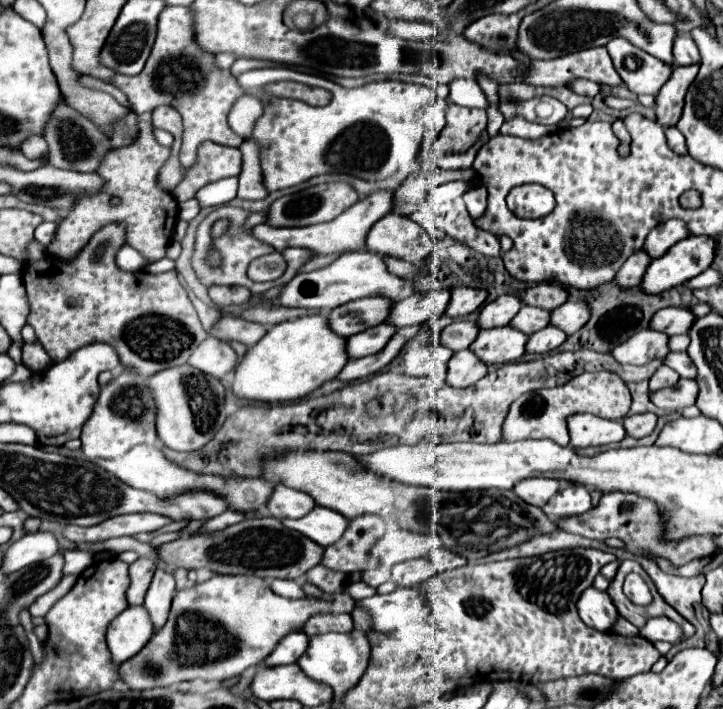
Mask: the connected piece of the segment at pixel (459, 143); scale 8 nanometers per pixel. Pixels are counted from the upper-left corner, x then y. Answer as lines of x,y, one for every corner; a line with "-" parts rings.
450,104
446,112
446,128
438,136
434,144
436,156
444,156
448,152
464,152
468,150
486,128
486,112
484,110
470,110
456,104

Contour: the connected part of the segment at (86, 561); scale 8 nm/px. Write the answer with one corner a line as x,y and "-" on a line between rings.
66,550
64,554
66,566
64,566
64,574
80,574
84,568
88,568
94,560
92,560
92,552
90,550

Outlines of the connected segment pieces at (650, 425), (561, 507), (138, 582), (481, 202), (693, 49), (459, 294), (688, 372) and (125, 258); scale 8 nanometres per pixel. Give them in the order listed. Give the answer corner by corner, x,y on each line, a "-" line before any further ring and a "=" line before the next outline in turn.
634,414
634,416
626,416
622,420
624,428
626,428
626,434
632,436
632,438
644,438
648,434
652,434
654,426
656,426
656,414
=
568,486
560,490
554,498
548,500
548,504
542,508
552,520
566,518
566,516
578,516
592,508
590,494
580,486
=
138,558
136,562
130,564
130,588
128,588
128,604
140,606
144,604
146,590
150,586
150,580
154,576
156,562
152,558
=
476,184
476,188
470,188
468,192
464,192
462,200
466,204
466,210
472,218
480,218
486,210
486,198
488,198
488,192
=
682,36
676,38
674,62
676,62
676,66
690,66
690,64
700,62
700,52
698,52
698,46
692,38
682,38
=
454,288
452,300
448,304
446,314
452,318
464,318
478,310
488,298
488,292
484,288
=
670,352
664,360
666,366
676,370
682,378
696,378
696,366
692,364
690,356
686,352
=
124,246
124,248
118,252
116,262
118,262
118,266
120,266
122,270
130,270
130,272
142,270
142,268
146,268
146,266
150,264
148,260
144,260
144,256
142,256
140,252
132,250
130,246

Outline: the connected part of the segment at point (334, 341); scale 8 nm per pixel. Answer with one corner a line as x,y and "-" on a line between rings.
300,316
272,326
266,336
248,350
236,368
232,390
238,398
268,404
296,400
322,386
322,382
336,378
346,362
346,340
340,340
340,336
328,328
328,316

